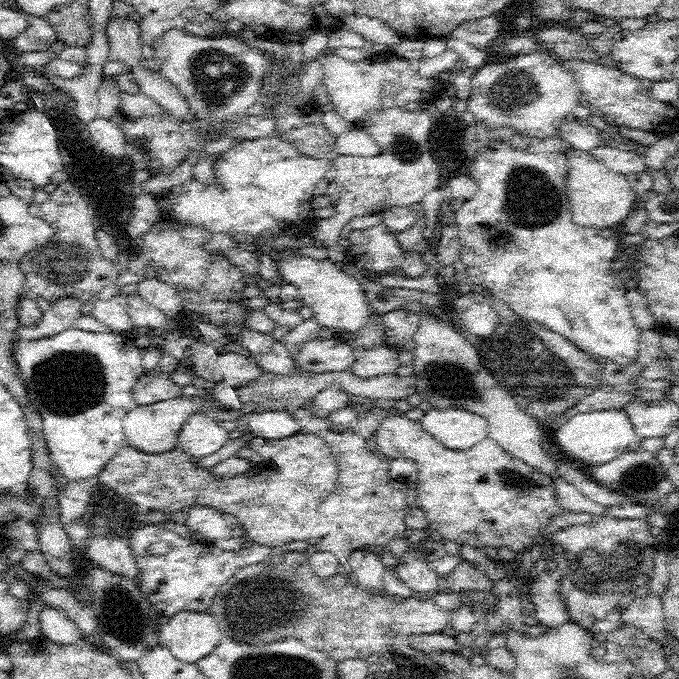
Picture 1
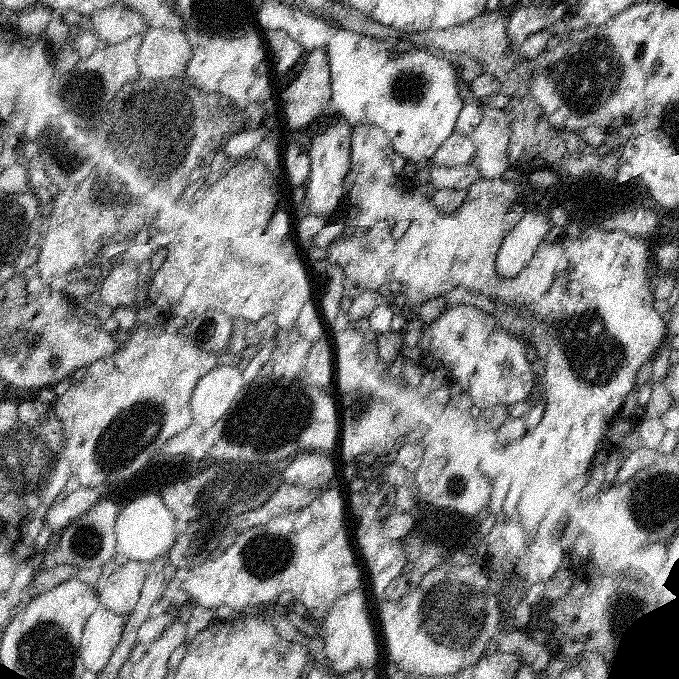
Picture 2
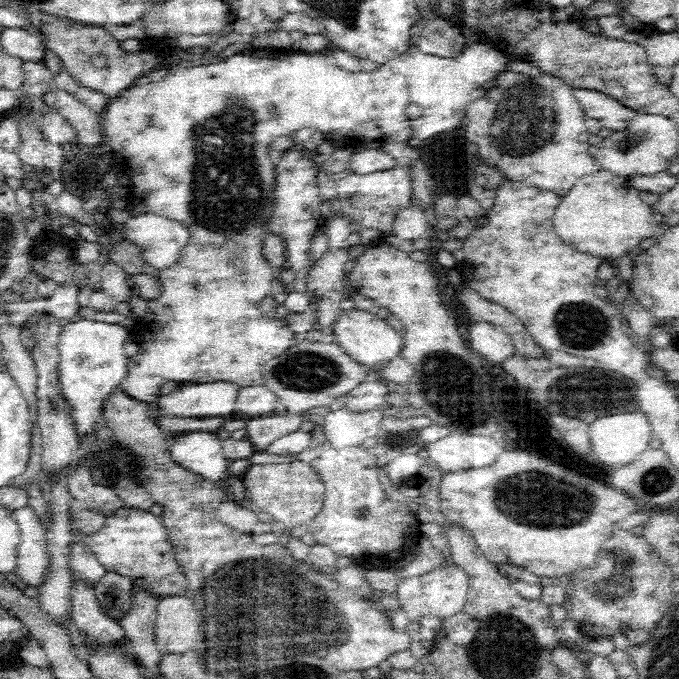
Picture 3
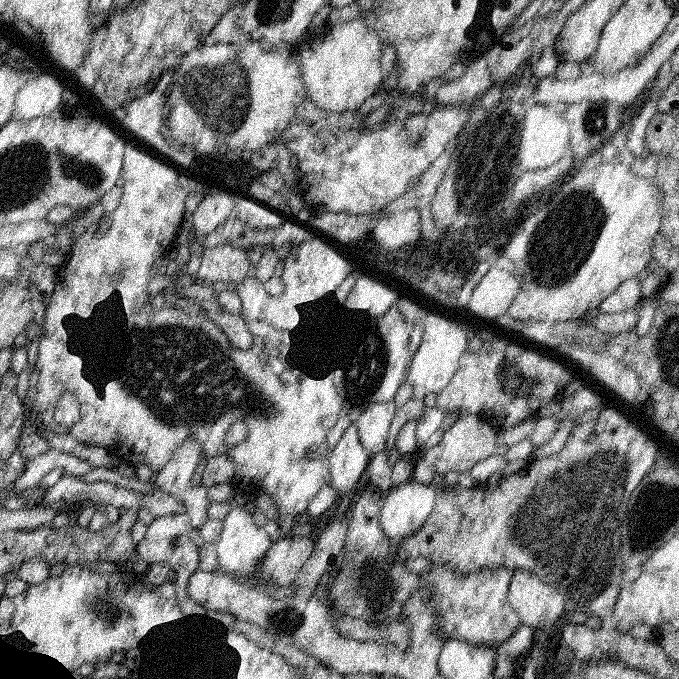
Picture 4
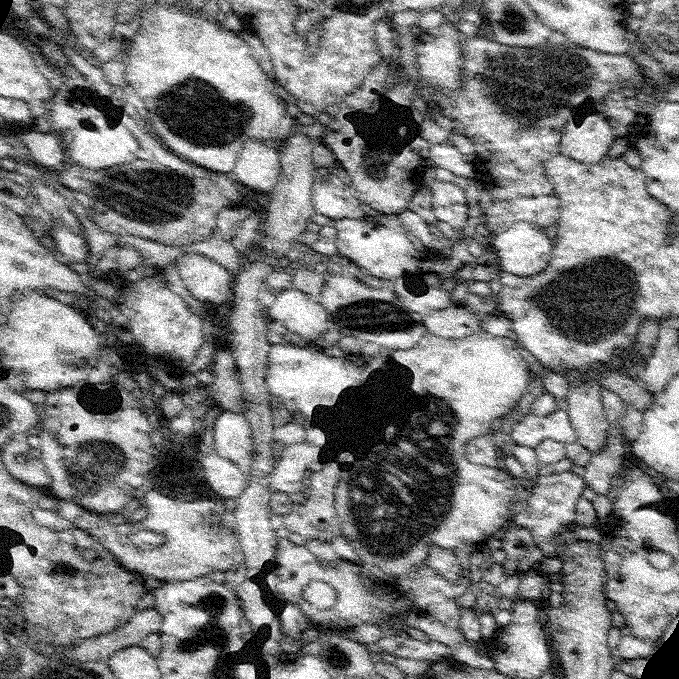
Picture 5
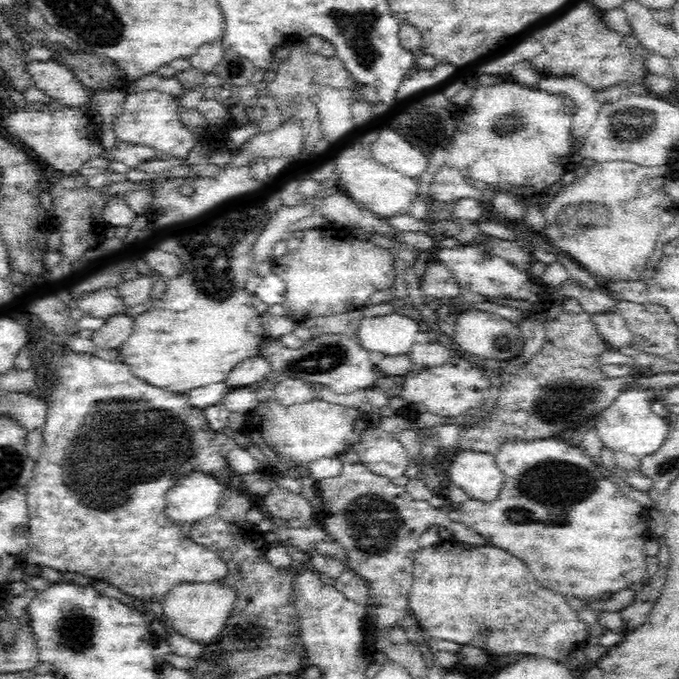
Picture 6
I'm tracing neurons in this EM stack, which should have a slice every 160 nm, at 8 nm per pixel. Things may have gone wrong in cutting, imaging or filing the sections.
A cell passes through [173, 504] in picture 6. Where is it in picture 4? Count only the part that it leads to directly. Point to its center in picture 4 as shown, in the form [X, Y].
[410, 506]

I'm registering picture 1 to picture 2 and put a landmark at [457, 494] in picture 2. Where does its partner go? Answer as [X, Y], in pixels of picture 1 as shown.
[408, 158]

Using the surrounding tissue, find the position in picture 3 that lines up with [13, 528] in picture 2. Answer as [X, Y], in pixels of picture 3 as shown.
[674, 553]

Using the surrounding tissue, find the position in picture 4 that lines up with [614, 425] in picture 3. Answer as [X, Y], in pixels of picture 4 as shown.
[528, 145]

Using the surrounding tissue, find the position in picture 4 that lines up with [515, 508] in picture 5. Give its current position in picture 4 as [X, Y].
[165, 492]

